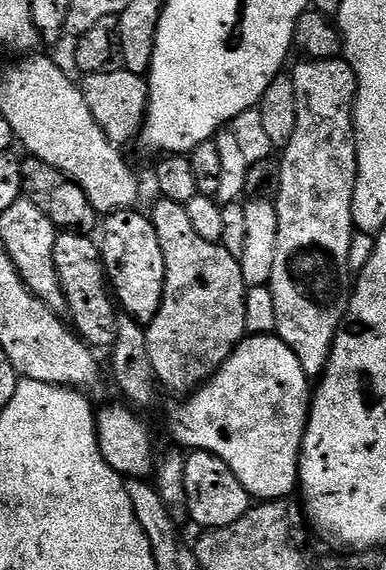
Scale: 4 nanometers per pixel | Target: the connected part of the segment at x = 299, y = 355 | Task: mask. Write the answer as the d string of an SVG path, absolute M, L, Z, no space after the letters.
M315 58L302 60L292 77L296 84L296 104L298 115L296 116L296 132L292 132L292 140L281 151L281 170L278 176L279 192L276 197L278 207L278 235L276 236L276 260L272 264L272 276L268 283L272 292L272 300L276 300L276 337L284 340L292 352L296 352L296 360L304 368L306 377L317 380L322 377L326 365L330 359L330 349L339 330L343 329L350 313L350 295L352 293L352 271L350 269L349 253L352 252L352 240L356 233L354 217L352 216L352 200L356 192L356 176L358 175L358 153L356 152L356 140L354 139L354 97L358 95L358 78L350 63L337 58Z

